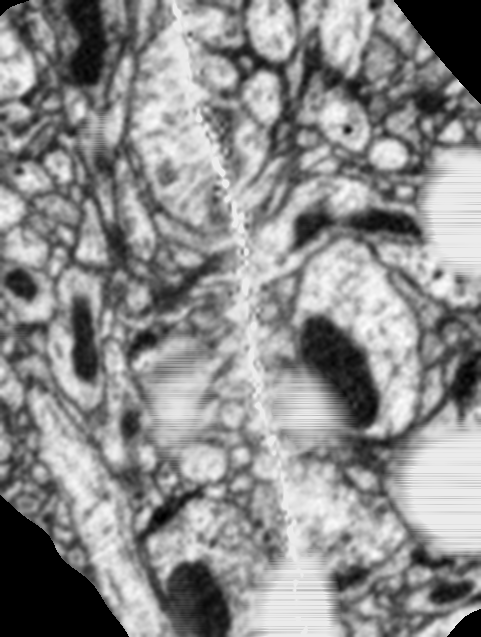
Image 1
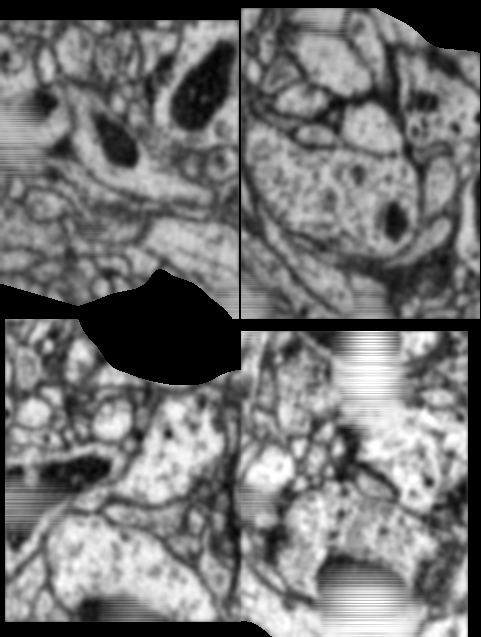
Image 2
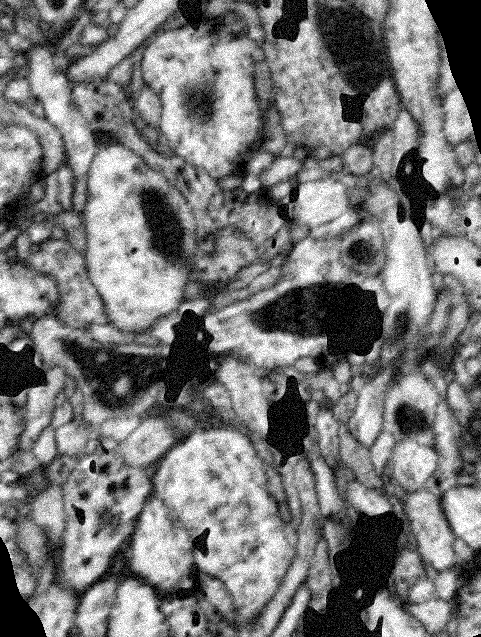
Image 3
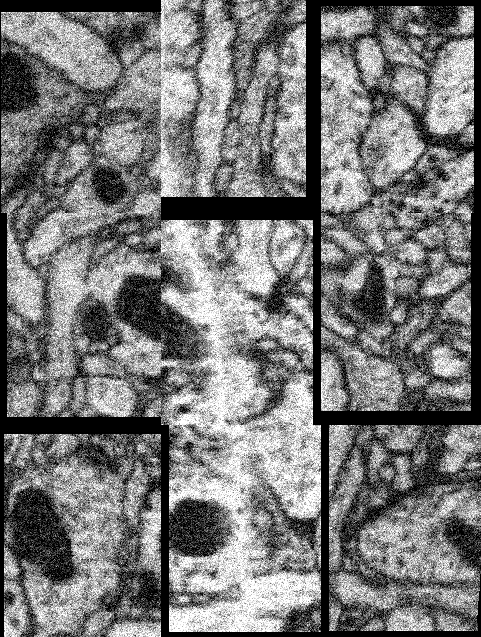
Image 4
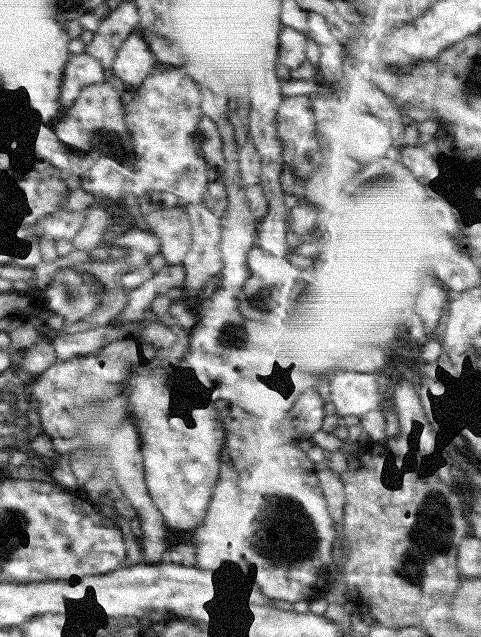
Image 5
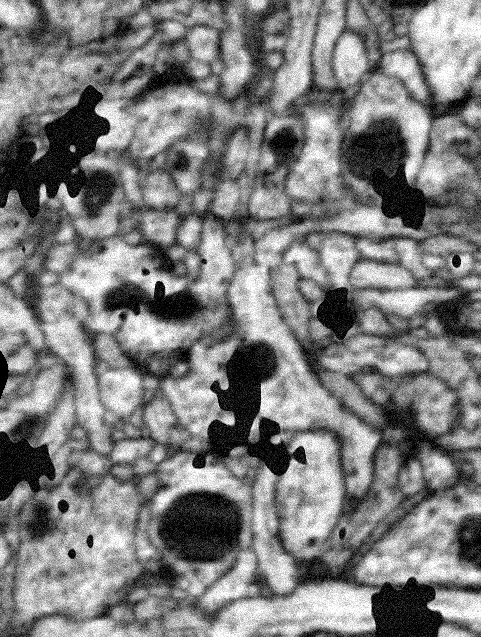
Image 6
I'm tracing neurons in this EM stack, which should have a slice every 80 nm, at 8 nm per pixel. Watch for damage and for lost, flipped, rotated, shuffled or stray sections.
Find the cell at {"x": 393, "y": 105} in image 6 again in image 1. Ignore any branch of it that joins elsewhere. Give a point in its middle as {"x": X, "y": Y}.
{"x": 262, "y": 91}

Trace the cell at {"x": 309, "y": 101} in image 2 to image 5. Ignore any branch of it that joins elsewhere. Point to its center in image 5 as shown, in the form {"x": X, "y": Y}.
{"x": 82, "y": 70}

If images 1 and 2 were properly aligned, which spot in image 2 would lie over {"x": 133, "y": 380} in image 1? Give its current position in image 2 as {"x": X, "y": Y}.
{"x": 171, "y": 128}

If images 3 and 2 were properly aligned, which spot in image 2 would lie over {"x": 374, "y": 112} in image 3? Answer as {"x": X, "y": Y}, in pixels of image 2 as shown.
{"x": 302, "y": 566}

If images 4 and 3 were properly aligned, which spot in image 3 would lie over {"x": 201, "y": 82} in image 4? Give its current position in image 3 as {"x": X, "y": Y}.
{"x": 344, "y": 506}

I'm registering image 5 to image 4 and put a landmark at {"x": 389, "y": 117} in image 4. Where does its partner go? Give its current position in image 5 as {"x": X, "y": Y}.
{"x": 102, "y": 116}

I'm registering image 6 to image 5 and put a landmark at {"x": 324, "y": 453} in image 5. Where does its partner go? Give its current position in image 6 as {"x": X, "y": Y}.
{"x": 152, "y": 455}

